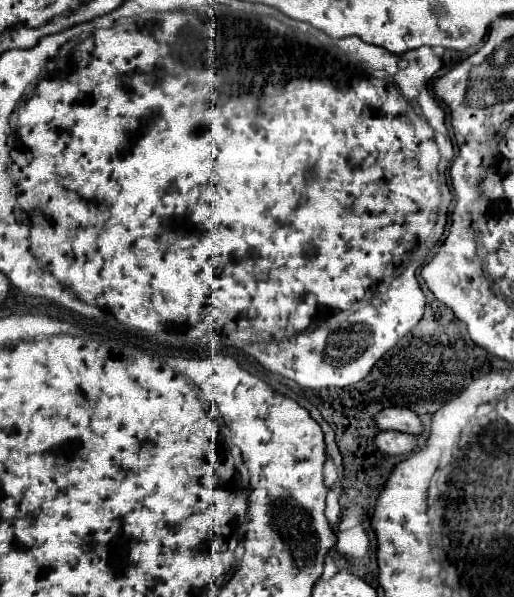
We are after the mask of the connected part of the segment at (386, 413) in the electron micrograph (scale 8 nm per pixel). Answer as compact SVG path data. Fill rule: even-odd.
M384 408L374 416L374 422L380 430L396 430L406 434L418 434L422 430L422 422L416 412L408 408Z

